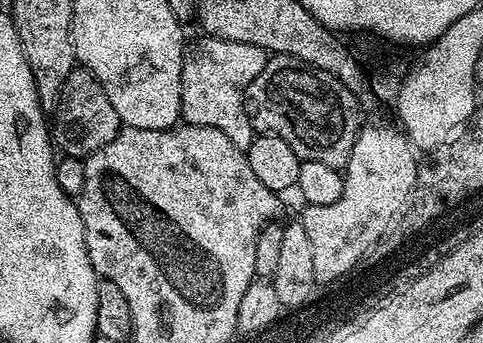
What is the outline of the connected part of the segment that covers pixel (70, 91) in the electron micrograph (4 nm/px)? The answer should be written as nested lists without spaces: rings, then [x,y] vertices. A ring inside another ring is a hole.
[[[73,69],[70,77],[66,77],[66,85],[62,85],[60,99],[56,102],[56,109],[50,119],[50,134],[55,146],[65,155],[72,155],[78,161],[93,155],[102,145],[110,145],[114,137],[122,130],[118,113],[114,113],[114,105],[110,105],[110,97],[102,89],[102,85],[90,72],[83,69]]]

